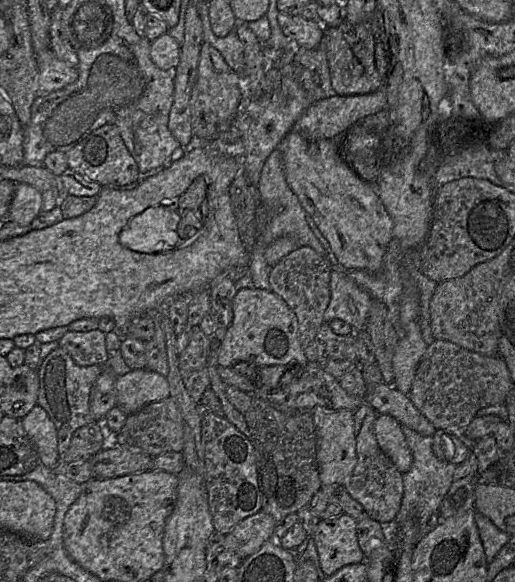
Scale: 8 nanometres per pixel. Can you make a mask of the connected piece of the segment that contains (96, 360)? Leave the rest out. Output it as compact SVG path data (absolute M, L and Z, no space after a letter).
M101 330L69 331L58 342L79 366L107 364L106 333Z

